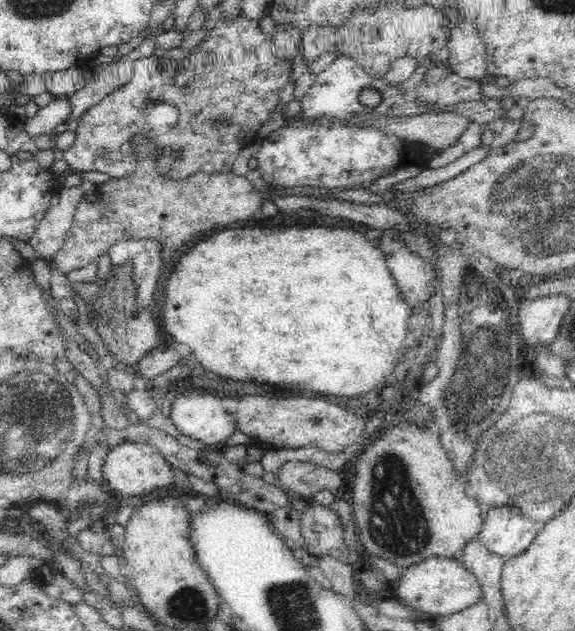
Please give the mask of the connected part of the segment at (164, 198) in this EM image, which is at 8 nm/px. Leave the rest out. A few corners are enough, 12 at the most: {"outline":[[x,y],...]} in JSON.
{"outline":[[133,136],[137,168],[80,199],[54,268],[117,240],[158,240],[169,262],[264,199],[233,171],[183,180]]}

